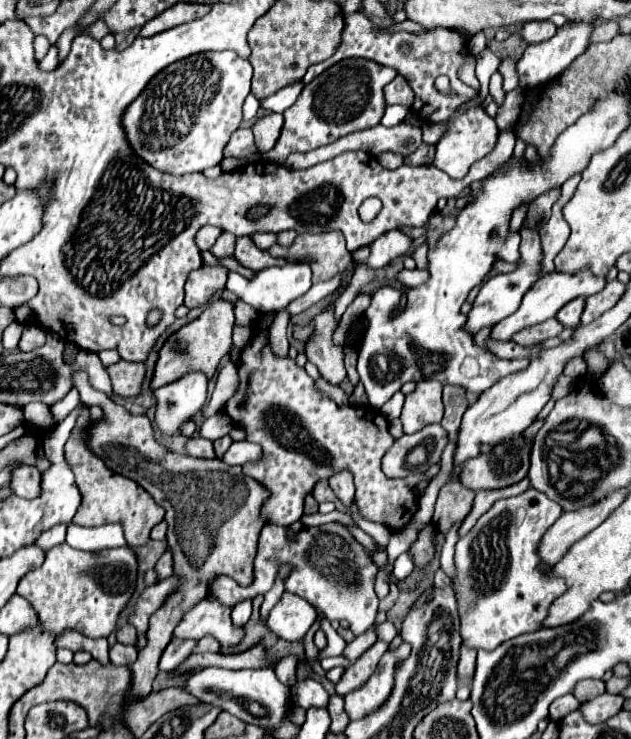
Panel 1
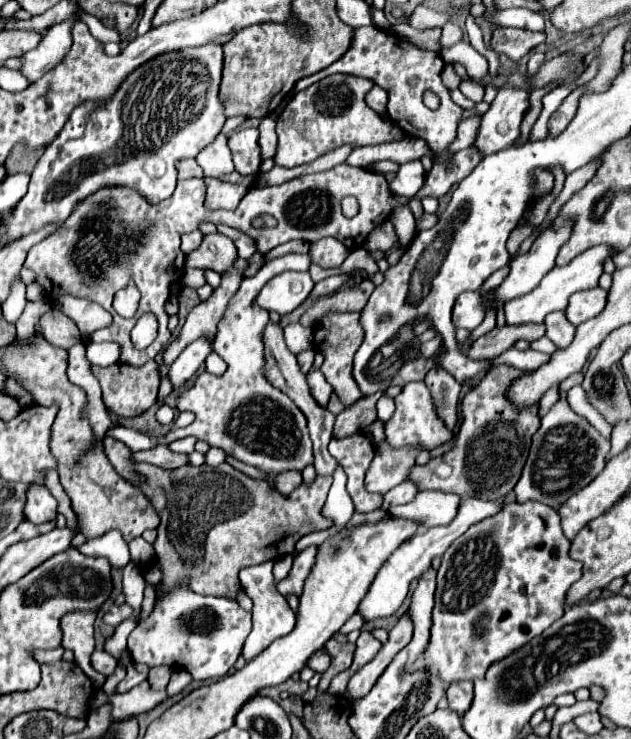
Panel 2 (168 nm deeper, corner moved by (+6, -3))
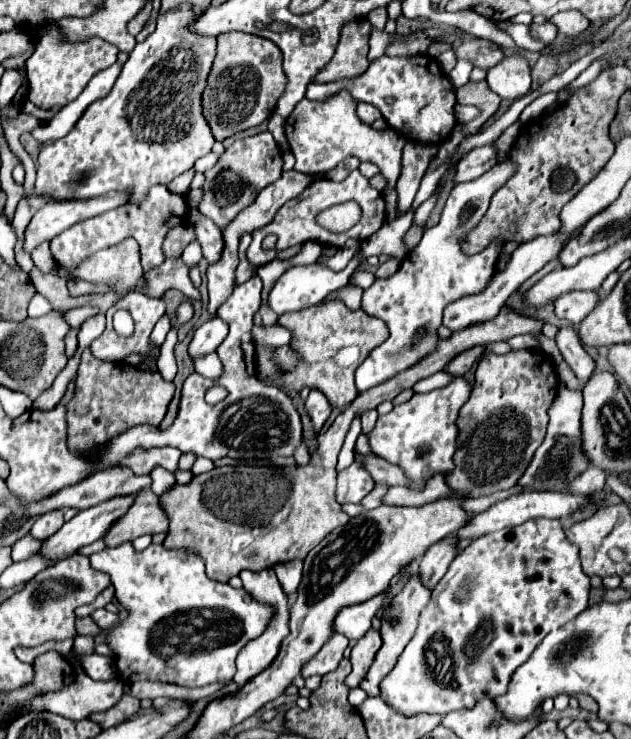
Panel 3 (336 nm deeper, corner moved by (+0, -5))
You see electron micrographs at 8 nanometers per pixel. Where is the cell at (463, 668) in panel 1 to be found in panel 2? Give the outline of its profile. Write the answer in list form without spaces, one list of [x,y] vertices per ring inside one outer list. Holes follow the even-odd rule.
[[[457,682],[455,686],[449,686],[447,692],[447,702],[449,702],[449,710],[457,712],[459,716],[463,716],[469,706],[471,706],[471,700],[473,700],[473,684],[471,682]]]

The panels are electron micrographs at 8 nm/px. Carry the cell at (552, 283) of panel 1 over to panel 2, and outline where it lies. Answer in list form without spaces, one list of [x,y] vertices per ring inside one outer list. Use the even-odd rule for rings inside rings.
[[[593,246],[585,252],[581,252],[579,256],[575,256],[575,260],[567,266],[555,266],[553,270],[549,270],[543,280],[539,282],[539,286],[533,292],[527,292],[523,296],[517,296],[513,300],[509,300],[505,304],[505,316],[507,316],[507,324],[523,324],[523,322],[543,322],[543,318],[549,312],[555,310],[565,310],[567,300],[571,294],[579,292],[579,290],[589,290],[595,288],[599,282],[599,276],[603,274],[603,264],[607,258],[611,258],[615,254],[615,250],[611,250],[611,246]]]

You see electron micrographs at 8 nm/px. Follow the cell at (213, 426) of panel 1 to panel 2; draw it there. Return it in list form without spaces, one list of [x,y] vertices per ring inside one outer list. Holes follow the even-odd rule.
[[[187,436],[187,438],[181,438],[181,440],[171,442],[171,444],[169,444],[169,450],[171,450],[171,452],[177,452],[177,454],[191,454],[195,442],[197,442],[195,438]]]

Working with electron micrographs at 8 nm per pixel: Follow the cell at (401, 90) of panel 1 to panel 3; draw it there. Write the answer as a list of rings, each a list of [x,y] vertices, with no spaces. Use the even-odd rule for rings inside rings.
[[[359,102],[359,106],[357,106],[357,116],[359,116],[363,122],[373,124],[375,120],[381,118],[381,112],[379,112],[379,108],[373,108],[373,104]]]

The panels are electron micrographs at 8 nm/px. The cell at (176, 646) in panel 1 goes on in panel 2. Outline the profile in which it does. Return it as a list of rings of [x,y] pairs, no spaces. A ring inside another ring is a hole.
[[[131,664],[131,666],[127,668],[127,676],[125,676],[125,678],[117,684],[115,692],[117,692],[117,694],[121,694],[121,692],[131,690],[133,686],[141,684],[143,680],[147,680],[147,674],[149,674],[149,668],[147,668],[147,666],[137,666],[137,664]]]

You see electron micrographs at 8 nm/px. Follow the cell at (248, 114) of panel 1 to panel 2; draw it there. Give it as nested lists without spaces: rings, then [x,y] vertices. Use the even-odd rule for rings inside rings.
[[[219,134],[215,138],[215,142],[211,142],[199,156],[197,156],[197,164],[203,168],[205,176],[217,178],[221,174],[229,174],[233,172],[233,160],[231,160],[231,150],[227,145],[228,138],[225,134]]]

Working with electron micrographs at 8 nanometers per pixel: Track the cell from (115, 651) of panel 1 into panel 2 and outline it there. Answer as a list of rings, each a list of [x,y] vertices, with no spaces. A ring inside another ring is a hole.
[[[95,650],[95,652],[91,654],[91,666],[93,666],[97,672],[101,672],[103,676],[109,676],[109,674],[115,670],[117,660],[115,660],[111,654],[107,654],[105,650]]]

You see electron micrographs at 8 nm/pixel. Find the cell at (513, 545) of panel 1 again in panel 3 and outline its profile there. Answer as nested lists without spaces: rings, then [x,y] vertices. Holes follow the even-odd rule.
[[[533,518],[527,520],[521,526],[513,526],[513,528],[503,528],[497,532],[489,532],[483,534],[479,538],[475,538],[449,566],[447,574],[439,580],[439,584],[433,590],[431,602],[427,604],[427,608],[421,612],[419,618],[419,628],[413,636],[413,640],[407,644],[407,648],[403,650],[403,654],[399,656],[397,666],[385,676],[385,680],[381,682],[381,696],[383,700],[393,706],[395,710],[401,710],[403,714],[411,716],[417,712],[435,712],[435,714],[447,714],[451,710],[459,710],[459,708],[471,708],[475,704],[477,698],[495,698],[499,694],[505,694],[507,684],[511,674],[531,656],[531,652],[535,650],[537,644],[541,644],[541,640],[551,632],[557,630],[561,626],[565,626],[569,620],[577,618],[585,608],[587,608],[587,596],[589,596],[589,576],[583,572],[581,562],[579,562],[579,552],[577,546],[573,546],[563,530],[561,520],[557,518]]]

